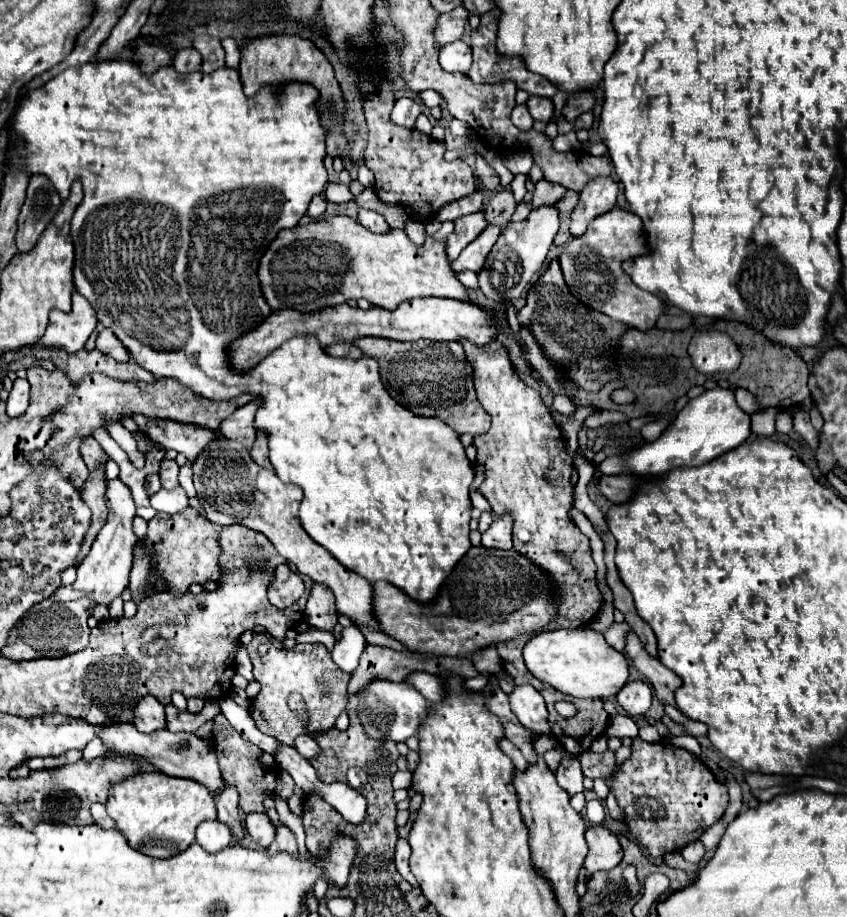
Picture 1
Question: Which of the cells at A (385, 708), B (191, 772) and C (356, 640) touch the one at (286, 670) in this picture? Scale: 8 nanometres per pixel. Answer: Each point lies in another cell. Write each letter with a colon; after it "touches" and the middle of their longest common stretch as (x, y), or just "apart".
A: touches (347, 702)
B: apart
C: touches (338, 666)

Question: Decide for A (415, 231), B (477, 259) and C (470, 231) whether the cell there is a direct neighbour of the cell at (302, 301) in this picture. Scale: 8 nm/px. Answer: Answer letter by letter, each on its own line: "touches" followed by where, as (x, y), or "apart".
A: touches (411, 239)
B: touches (452, 268)
C: touches (446, 252)

